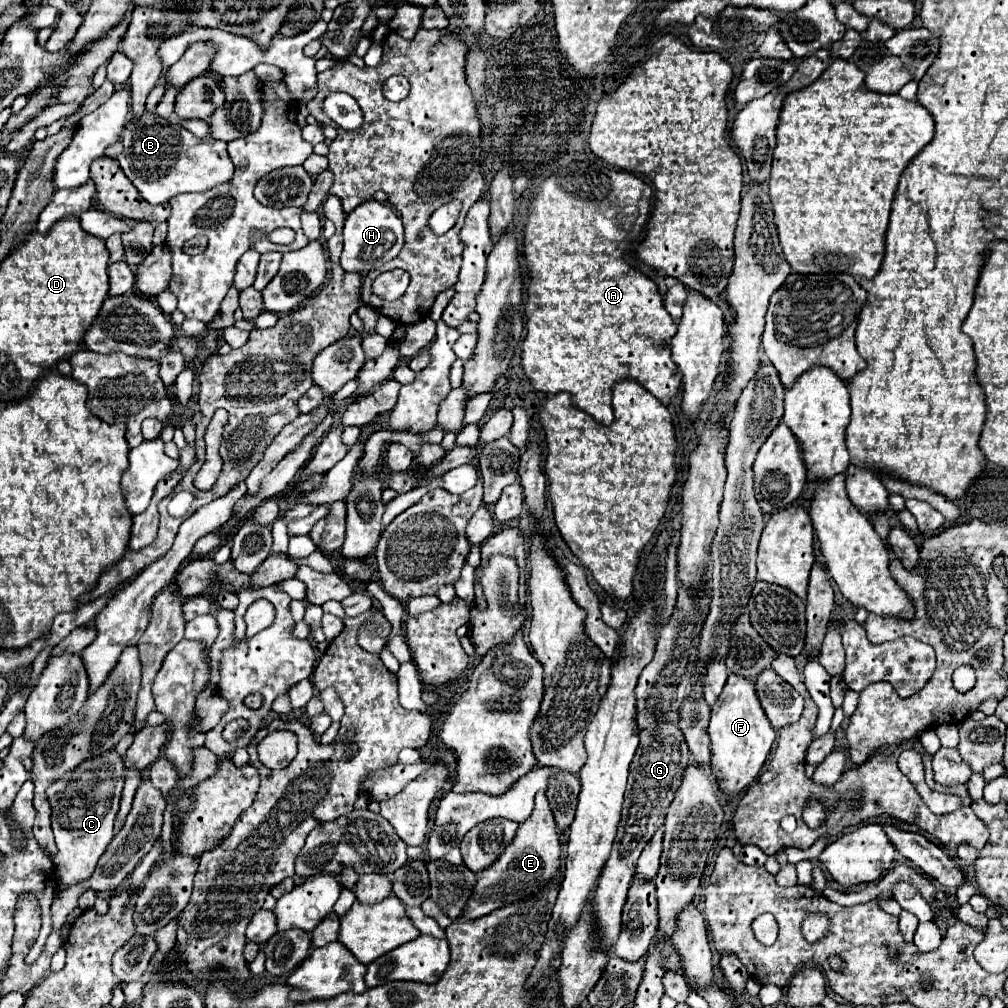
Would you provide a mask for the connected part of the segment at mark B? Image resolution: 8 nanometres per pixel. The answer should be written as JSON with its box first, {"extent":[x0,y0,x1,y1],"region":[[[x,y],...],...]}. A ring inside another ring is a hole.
{"extent":[117,112,235,204],"region":[[[145,112],[141,120],[127,122],[121,142],[125,150],[117,162],[149,204],[165,204],[181,192],[211,190],[217,184],[229,182],[235,172],[227,154],[227,142],[211,136],[195,138],[181,124],[169,124],[169,120],[151,112]]]}

